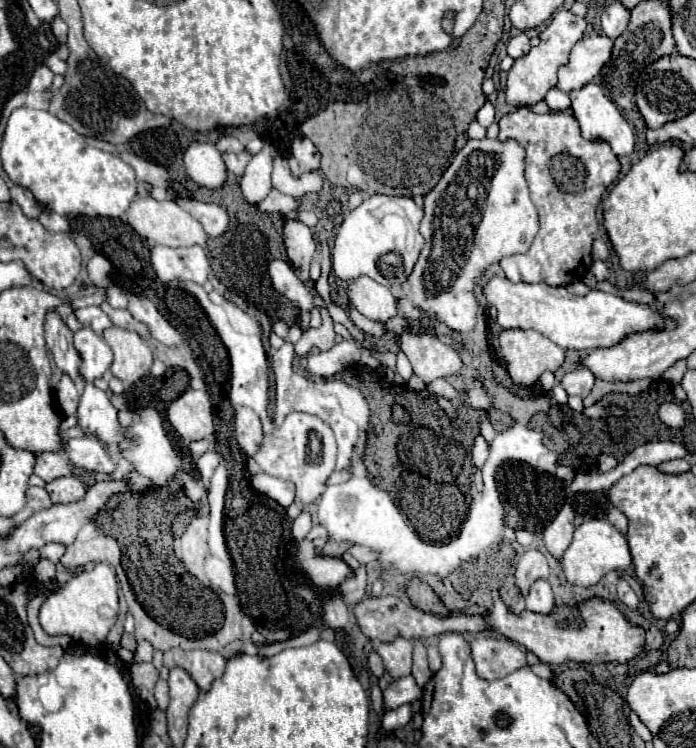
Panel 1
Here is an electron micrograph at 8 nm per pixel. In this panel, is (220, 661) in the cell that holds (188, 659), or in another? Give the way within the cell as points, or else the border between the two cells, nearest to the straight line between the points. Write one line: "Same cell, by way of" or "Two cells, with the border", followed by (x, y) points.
Same cell, by way of (215, 657)

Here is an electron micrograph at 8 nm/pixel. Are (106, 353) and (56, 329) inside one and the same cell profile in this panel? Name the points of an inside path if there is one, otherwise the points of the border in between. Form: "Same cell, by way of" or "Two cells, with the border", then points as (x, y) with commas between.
Two cells, with the border (73, 333), (74, 348), (78, 351), (79, 357), (81, 358), (79, 373), (82, 375), (82, 378), (85, 380), (85, 383)

